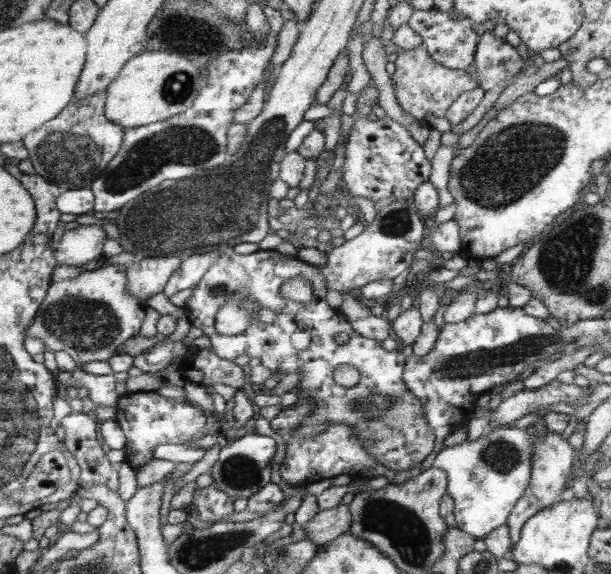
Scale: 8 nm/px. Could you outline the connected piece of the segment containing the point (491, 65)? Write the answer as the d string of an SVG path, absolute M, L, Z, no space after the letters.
M484 32L477 42L476 60L476 87L488 92L501 82L508 82L524 68L524 61L518 50L510 45L505 38L496 38L492 32Z

